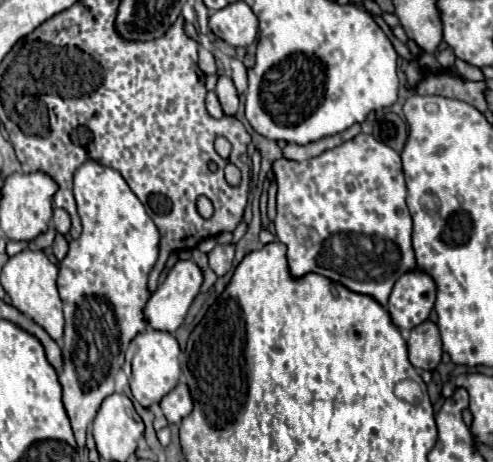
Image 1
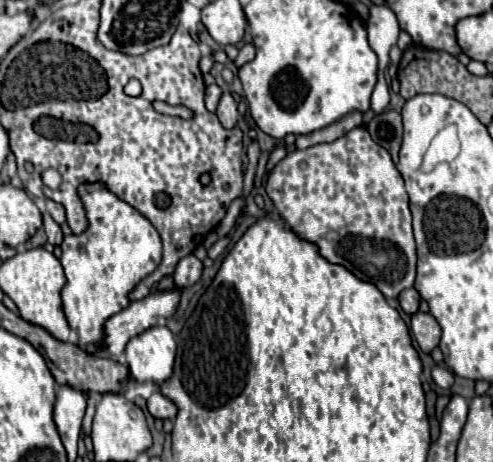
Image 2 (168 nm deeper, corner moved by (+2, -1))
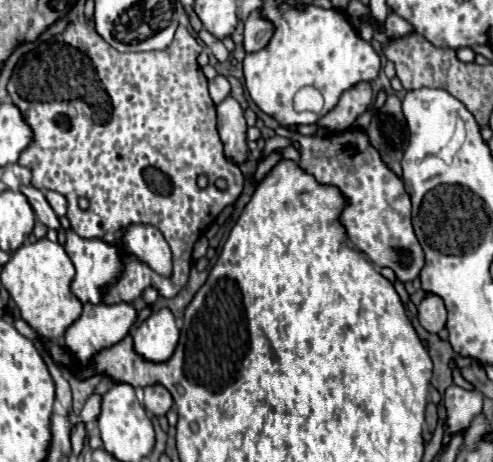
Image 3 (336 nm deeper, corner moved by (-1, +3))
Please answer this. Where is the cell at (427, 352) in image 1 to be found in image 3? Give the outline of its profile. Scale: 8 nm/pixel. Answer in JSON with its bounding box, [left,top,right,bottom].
[418,294,446,332]

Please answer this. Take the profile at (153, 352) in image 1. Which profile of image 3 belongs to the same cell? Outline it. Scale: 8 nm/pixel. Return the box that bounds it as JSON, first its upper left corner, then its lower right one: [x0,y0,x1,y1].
[134,308,178,362]

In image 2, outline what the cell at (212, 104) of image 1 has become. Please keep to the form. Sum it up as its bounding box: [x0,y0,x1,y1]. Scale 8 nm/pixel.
[205,84,221,112]

